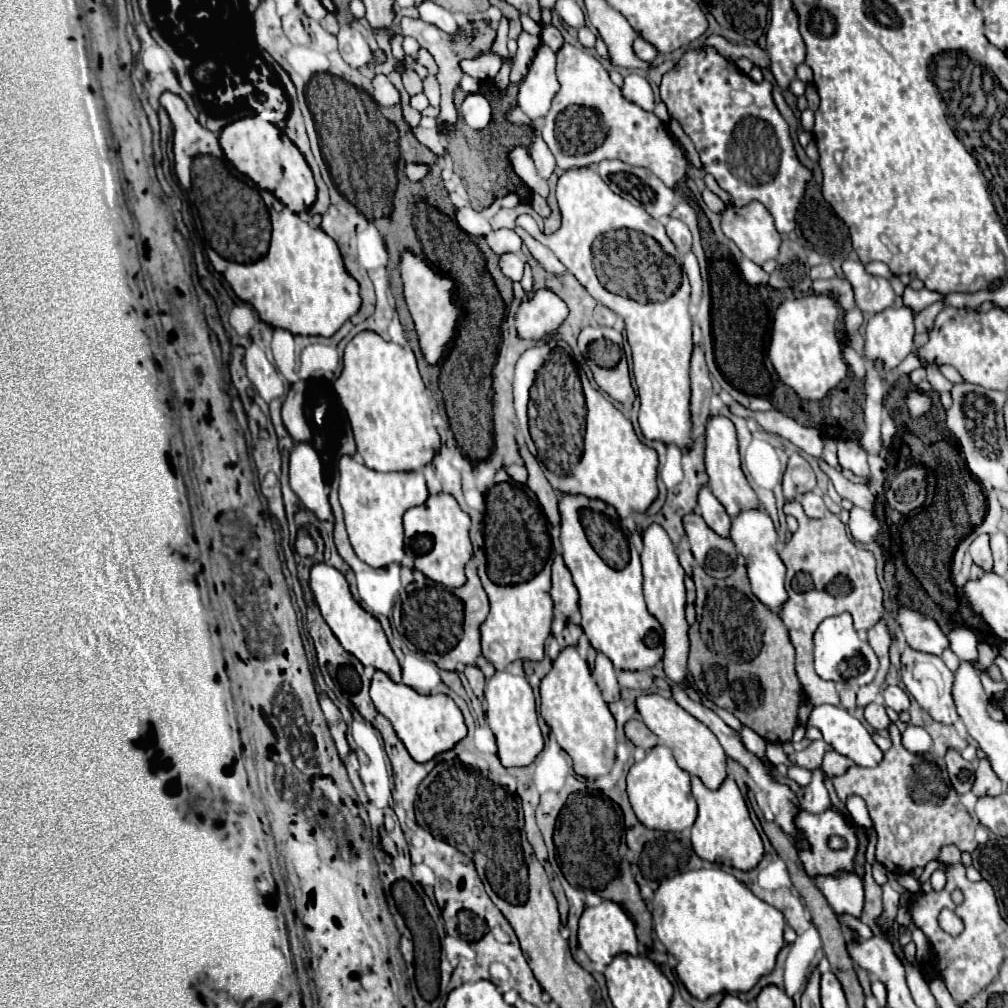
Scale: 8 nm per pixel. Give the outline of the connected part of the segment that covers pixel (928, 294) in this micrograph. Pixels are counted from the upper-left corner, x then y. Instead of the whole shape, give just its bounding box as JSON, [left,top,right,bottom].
[904,287,944,311]

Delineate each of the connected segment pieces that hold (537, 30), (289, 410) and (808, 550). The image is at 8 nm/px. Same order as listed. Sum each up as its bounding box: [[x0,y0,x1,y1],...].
[[520,9,552,37],[282,381,312,443],[780,501,884,705]]

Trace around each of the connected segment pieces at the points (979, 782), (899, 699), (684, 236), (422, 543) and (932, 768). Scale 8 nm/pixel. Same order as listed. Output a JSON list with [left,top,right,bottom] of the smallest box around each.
[[972,759,1002,797],[884,685,910,711],[666,217,692,255],[404,493,472,587],[832,725,978,873]]

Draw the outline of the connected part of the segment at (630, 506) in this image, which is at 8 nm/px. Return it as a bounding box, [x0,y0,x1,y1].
[552,371,658,517]

